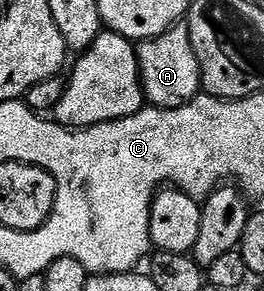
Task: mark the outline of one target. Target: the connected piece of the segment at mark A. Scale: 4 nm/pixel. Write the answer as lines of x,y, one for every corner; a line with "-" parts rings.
176,24
156,38
142,39
136,45
135,55
139,61
143,97
154,109
176,110
200,97
203,84
201,68
197,64
197,52
193,52
186,24

